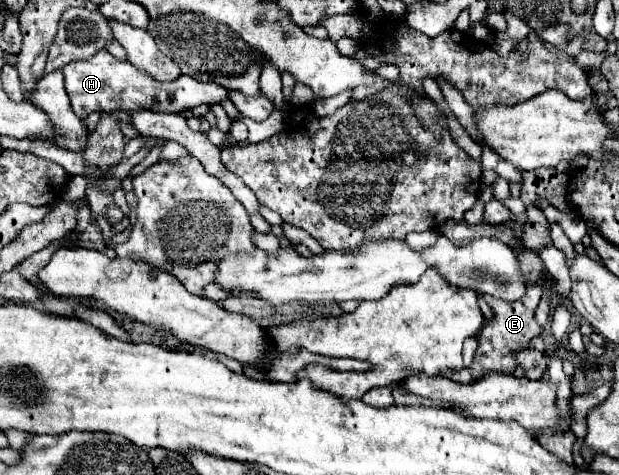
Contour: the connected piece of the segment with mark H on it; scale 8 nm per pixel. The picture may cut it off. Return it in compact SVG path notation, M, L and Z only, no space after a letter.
M105 49L93 55L91 59L71 61L63 67L65 91L71 99L71 107L79 119L87 119L93 111L135 111L135 109L151 109L161 113L179 113L183 109L193 109L197 105L209 103L215 105L227 97L227 89L217 83L203 83L199 79L191 79L189 75L181 75L177 81L157 81L147 75L147 71L139 71L129 61L119 61Z

